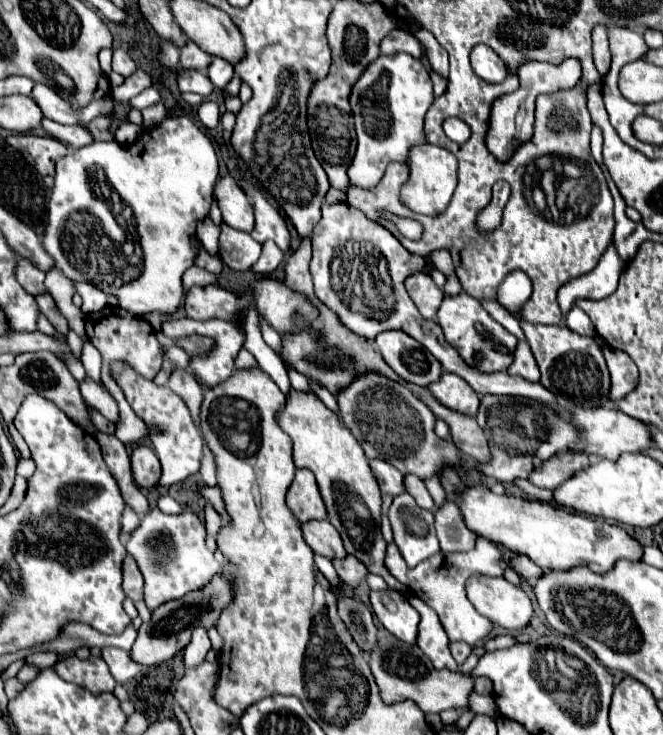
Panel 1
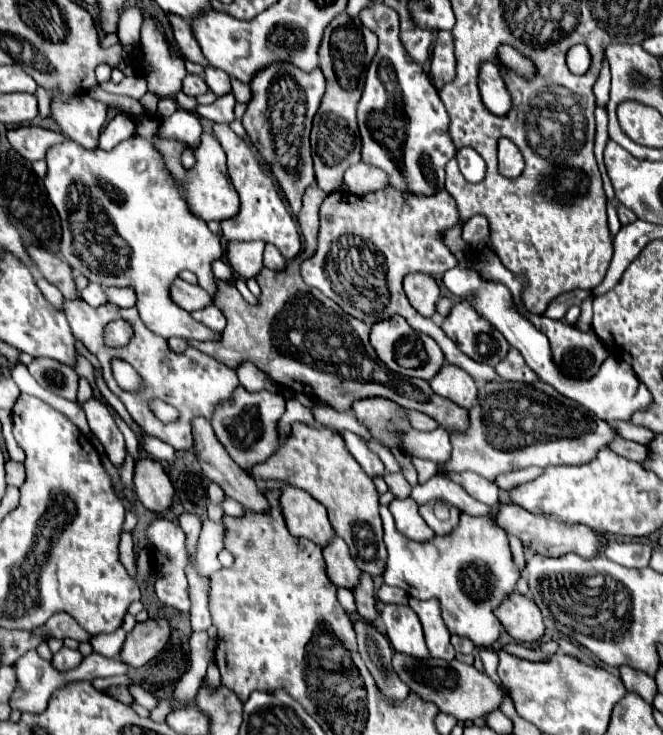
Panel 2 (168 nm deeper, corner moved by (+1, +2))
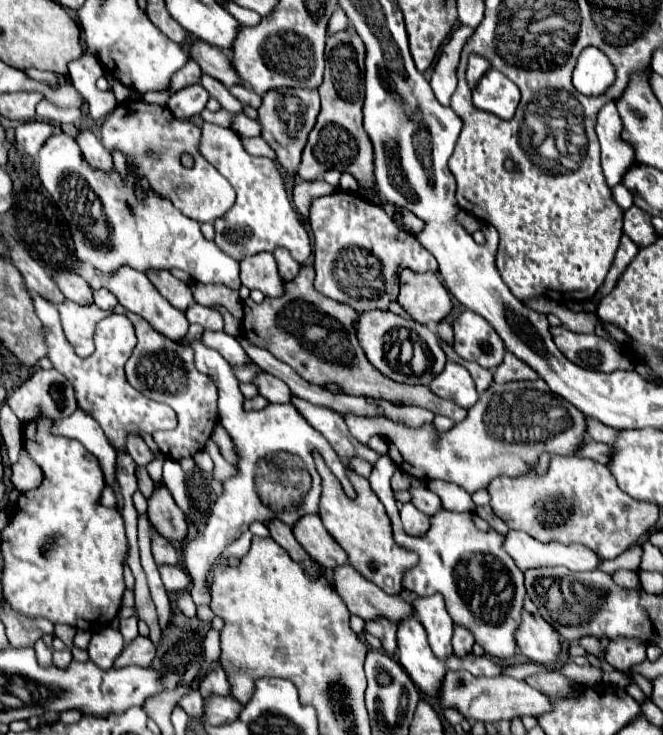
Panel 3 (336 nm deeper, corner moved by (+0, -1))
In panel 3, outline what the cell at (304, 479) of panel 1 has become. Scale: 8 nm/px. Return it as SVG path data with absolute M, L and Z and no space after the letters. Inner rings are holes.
M305 514L293 526L293 534L295 534L295 540L303 546L303 550L321 566L335 568L347 562L345 550L325 530L319 514Z

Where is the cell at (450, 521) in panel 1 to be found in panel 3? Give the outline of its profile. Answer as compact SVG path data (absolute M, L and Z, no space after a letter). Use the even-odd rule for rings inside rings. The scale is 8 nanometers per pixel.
M425 486L421 488L411 488L411 494L413 494L413 504L427 516L435 516L439 510L443 510L441 506L441 500L437 494L433 494L431 490L427 490Z

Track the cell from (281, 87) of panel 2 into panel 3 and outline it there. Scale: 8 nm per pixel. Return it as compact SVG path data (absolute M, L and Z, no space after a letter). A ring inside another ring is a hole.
M277 88L263 94L263 104L259 106L259 118L261 124L261 138L275 150L277 162L287 170L289 176L297 178L297 168L301 162L303 146L307 144L307 136L311 128L315 126L315 118L319 114L319 92L307 90L307 88Z

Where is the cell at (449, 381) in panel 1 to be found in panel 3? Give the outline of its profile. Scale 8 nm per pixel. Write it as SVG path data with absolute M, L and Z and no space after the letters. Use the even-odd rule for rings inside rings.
M451 360L445 364L443 372L437 374L437 376L431 380L429 388L431 388L439 398L453 400L453 402L457 402L461 408L467 408L467 410L469 410L471 406L475 406L475 402L479 400L479 394L477 394L477 390L475 390L475 382L473 382L471 374L469 374L463 366L455 364L455 362L451 362Z

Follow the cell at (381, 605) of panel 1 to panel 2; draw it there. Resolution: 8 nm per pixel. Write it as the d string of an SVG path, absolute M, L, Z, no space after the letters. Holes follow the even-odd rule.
M386 605L380 613L386 635L394 647L394 651L412 655L416 659L428 659L430 653L424 643L424 633L418 615L404 605Z

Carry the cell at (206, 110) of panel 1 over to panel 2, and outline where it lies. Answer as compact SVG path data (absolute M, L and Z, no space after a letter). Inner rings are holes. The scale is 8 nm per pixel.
M214 125L214 135L226 151L228 177L230 177L230 183L234 185L234 189L240 197L238 215L220 222L224 239L228 243L232 243L232 241L256 241L256 239L264 241L264 243L272 243L280 249L280 253L288 261L294 259L302 251L302 239L300 239L300 233L298 233L298 223L290 215L290 211L286 209L272 175L262 171L262 163L260 163L256 149L244 139L242 139L242 149L238 149L240 139L232 133L232 129L228 125Z

